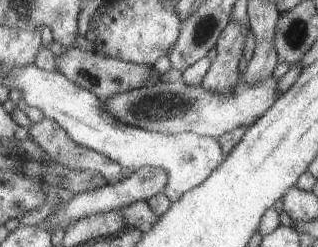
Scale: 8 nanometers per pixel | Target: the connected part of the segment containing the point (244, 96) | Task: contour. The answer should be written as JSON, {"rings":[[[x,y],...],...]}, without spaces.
{"rings":[[[269,77],[267,83],[251,85],[239,83],[235,93],[217,95],[204,85],[193,86],[182,79],[178,82],[159,82],[143,88],[127,91],[111,98],[101,98],[103,109],[113,113],[119,121],[151,132],[183,134],[194,132],[208,137],[221,137],[239,127],[256,125],[280,99],[279,79]]]}

